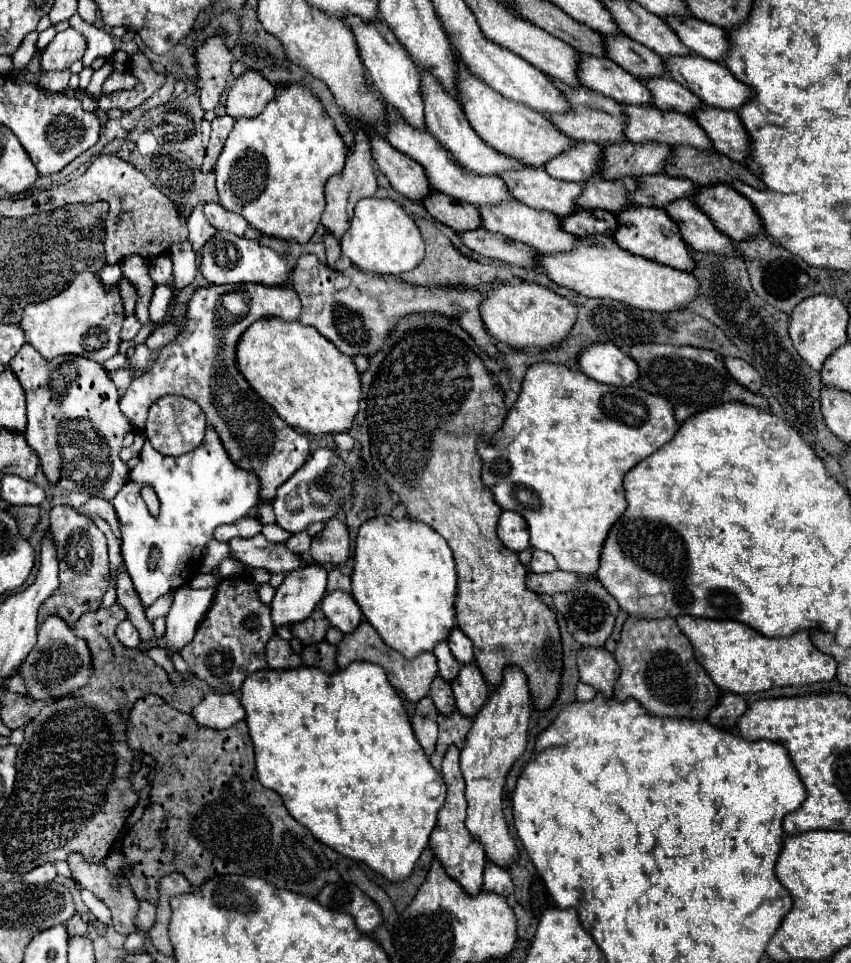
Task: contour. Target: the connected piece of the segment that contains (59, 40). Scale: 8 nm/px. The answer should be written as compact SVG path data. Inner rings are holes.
M68 28L64 32L58 32L54 40L42 50L40 68L42 72L68 70L76 60L84 56L84 52L86 52L86 40L74 28Z

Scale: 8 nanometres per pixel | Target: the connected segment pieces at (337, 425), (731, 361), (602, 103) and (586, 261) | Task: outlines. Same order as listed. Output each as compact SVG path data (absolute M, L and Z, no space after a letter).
M280 318L258 320L242 334L236 362L250 386L290 426L306 434L336 434L352 428L360 408L360 374L352 358L340 352L316 328Z
M726 358L724 360L724 366L728 368L730 376L738 384L742 384L744 388L748 388L750 392L758 392L760 390L762 378L760 378L760 374L748 362L744 362L742 358Z
M550 78L550 82L562 92L562 96L566 96L566 100L572 108L572 112L566 112L566 114L560 114L560 116L546 116L552 124L556 124L556 128L560 128L560 132L564 132L572 140L596 142L596 144L610 144L610 142L622 142L624 140L622 130L626 126L626 118L624 118L622 106L618 102L614 102L612 98L608 98L604 94L588 90L586 86L568 88L566 84L560 84L554 78Z
M588 236L588 240L576 238L576 248L572 248L572 252L538 254L536 266L542 268L558 286L570 288L588 298L618 300L640 310L668 312L674 308L684 308L698 294L698 280L692 274L676 272L664 264L630 254L608 236Z

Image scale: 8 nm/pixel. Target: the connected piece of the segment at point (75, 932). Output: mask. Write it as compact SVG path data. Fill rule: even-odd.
M80 914L72 916L72 920L68 920L66 928L68 928L68 934L70 934L70 936L82 936L82 934L88 934L88 922L86 922Z

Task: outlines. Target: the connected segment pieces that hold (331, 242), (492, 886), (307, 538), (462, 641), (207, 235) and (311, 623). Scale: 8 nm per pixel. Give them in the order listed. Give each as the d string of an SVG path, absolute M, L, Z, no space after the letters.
M326 232L324 234L324 246L326 246L326 266L334 270L334 264L340 258L340 244L330 232Z
M488 862L486 864L486 872L484 872L484 886L482 886L482 890L508 898L514 892L514 884L512 884L510 874L506 870L502 870L496 864Z
M300 532L300 534L292 534L292 538L286 542L286 546L294 554L306 554L308 548L310 548L310 542L312 542L312 536L306 534L306 532Z
M458 628L452 630L450 638L448 638L448 646L454 654L454 658L460 662L460 664L470 664L474 660L474 654L472 654L472 642L468 640L466 634L462 634Z
M198 204L194 208L194 212L190 214L190 218L188 218L188 240L192 244L192 250L200 252L204 242L208 242L214 234L216 234L216 228L212 228L206 222L206 218L202 214L202 204Z
M316 608L308 620L294 624L290 630L292 630L294 638L298 638L302 644L312 646L312 644L324 642L328 628L330 628L330 622L326 620L324 612L320 608Z

